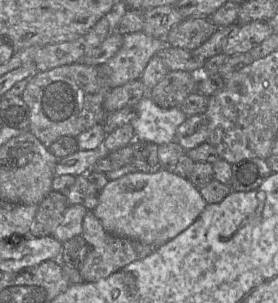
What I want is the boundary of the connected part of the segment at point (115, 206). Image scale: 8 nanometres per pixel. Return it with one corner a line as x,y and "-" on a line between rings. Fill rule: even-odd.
161,169
155,173
135,171
108,181
92,212
108,233
160,247
189,228
206,205
199,189
188,179

